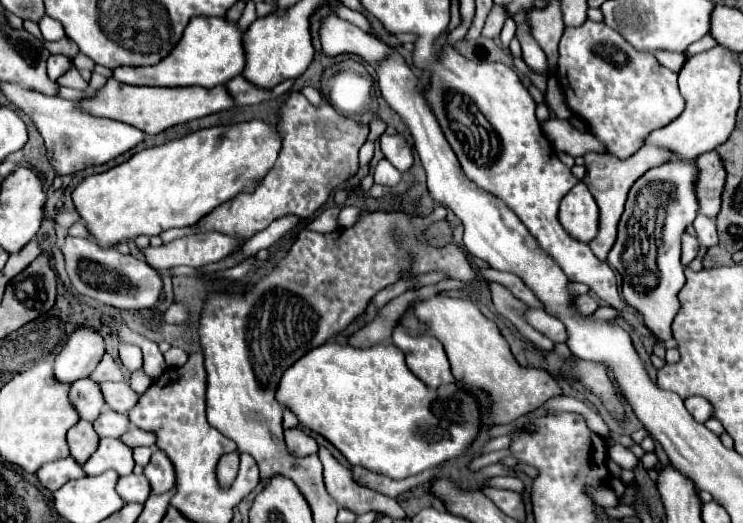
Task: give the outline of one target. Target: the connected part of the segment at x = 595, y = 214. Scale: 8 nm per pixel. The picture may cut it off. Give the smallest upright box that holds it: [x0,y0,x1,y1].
[559,183,599,243]

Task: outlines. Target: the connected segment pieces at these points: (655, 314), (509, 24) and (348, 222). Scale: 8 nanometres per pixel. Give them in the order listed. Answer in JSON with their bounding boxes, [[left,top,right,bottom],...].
[[607,161,699,341],[499,17,516,47],[339,205,361,227]]

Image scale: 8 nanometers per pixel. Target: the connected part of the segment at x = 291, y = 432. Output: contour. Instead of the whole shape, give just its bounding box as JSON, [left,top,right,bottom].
[285,427,317,457]

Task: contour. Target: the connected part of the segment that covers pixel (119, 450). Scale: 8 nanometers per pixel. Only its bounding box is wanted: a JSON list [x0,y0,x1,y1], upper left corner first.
[83,439,133,477]

